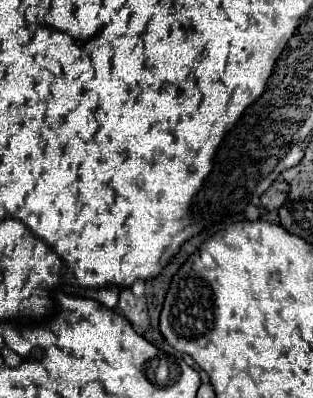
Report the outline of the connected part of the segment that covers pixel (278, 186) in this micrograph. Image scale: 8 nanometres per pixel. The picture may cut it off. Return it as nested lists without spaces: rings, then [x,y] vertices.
[[[277,179],[277,181],[265,191],[265,195],[261,195],[261,207],[267,209],[267,211],[277,211],[277,209],[285,203],[287,193],[289,193],[289,185],[287,185],[283,179]]]

